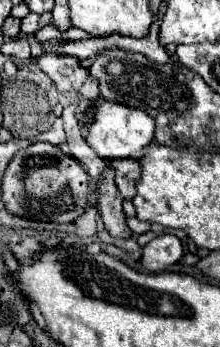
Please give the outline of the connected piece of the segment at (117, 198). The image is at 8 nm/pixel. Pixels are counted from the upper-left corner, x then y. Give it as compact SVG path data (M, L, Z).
M113 170L105 172L105 178L101 182L101 194L99 194L99 212L103 216L105 228L111 236L131 236L131 230L127 228L127 216L121 208L123 196L119 194L115 182L113 182Z

